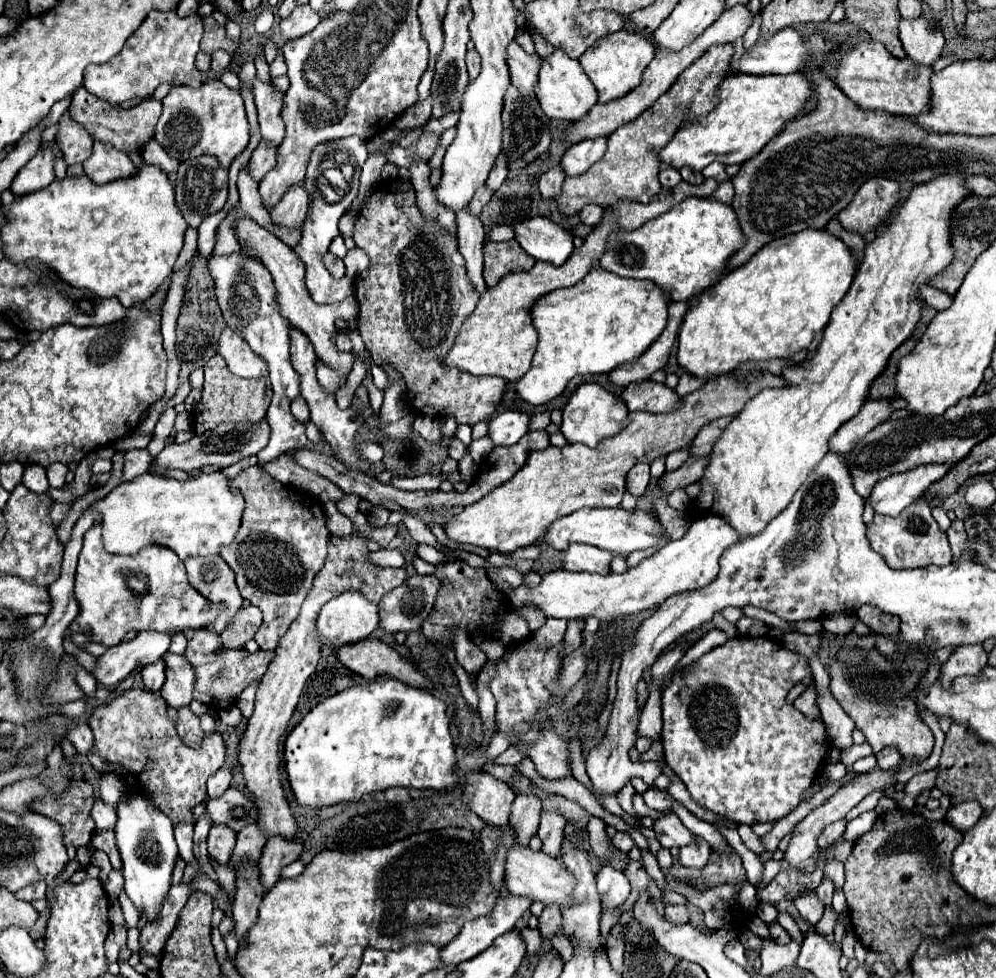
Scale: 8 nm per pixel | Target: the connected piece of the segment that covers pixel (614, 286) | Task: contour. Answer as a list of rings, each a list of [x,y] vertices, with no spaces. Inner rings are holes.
[[[591,269],[573,287],[541,297],[531,309],[539,331],[539,345],[531,369],[515,383],[517,395],[531,405],[543,405],[561,395],[577,373],[609,373],[613,371],[613,357],[627,357],[623,359],[625,363],[639,359],[663,333],[667,305],[669,297],[653,281],[619,277],[605,269]],[[573,317],[577,319],[575,327],[569,327]]]

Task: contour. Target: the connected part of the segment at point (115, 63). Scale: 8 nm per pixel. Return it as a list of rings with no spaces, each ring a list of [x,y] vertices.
[[[173,9],[151,11],[141,27],[127,39],[121,53],[103,65],[87,67],[83,87],[113,105],[137,103],[149,97],[165,81],[173,81],[173,87],[199,87],[203,83],[203,73],[195,67],[195,55],[199,53],[201,35],[203,23],[197,13],[181,19]]]

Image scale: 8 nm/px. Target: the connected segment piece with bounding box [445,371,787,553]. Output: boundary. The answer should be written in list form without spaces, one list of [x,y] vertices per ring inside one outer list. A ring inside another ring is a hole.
[[[765,371],[749,373],[745,381],[739,381],[737,375],[713,377],[703,387],[683,397],[681,405],[671,413],[631,413],[629,425],[615,437],[603,439],[595,449],[567,443],[563,449],[547,447],[543,451],[533,451],[513,479],[493,489],[481,501],[465,507],[461,515],[449,521],[445,533],[457,543],[477,545],[499,553],[513,553],[519,547],[529,547],[541,541],[549,523],[571,515],[581,507],[617,507],[625,493],[625,475],[635,463],[651,463],[661,455],[689,447],[703,425],[719,417],[737,415],[743,405],[765,387],[785,385],[787,381],[783,377]]]

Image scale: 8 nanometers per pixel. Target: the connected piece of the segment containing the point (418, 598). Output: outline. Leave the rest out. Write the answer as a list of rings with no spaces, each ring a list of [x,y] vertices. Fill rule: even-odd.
[[[413,575],[405,585],[393,589],[379,601],[379,625],[389,631],[417,631],[421,621],[427,619],[435,595],[439,591],[439,579],[435,575]]]

